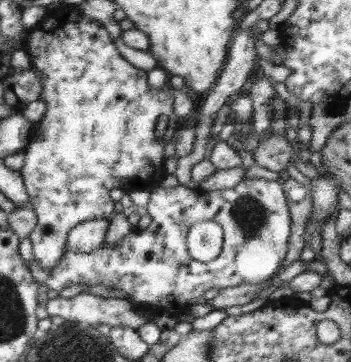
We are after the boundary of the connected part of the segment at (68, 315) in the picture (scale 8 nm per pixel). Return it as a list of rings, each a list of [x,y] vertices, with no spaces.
[[[82,292],[72,298],[62,298],[60,296],[46,301],[46,312],[50,317],[61,316],[66,321],[74,321],[85,325],[106,324],[114,326],[128,326],[128,328],[138,328],[148,323],[142,313],[135,310],[128,299],[104,298]]]

